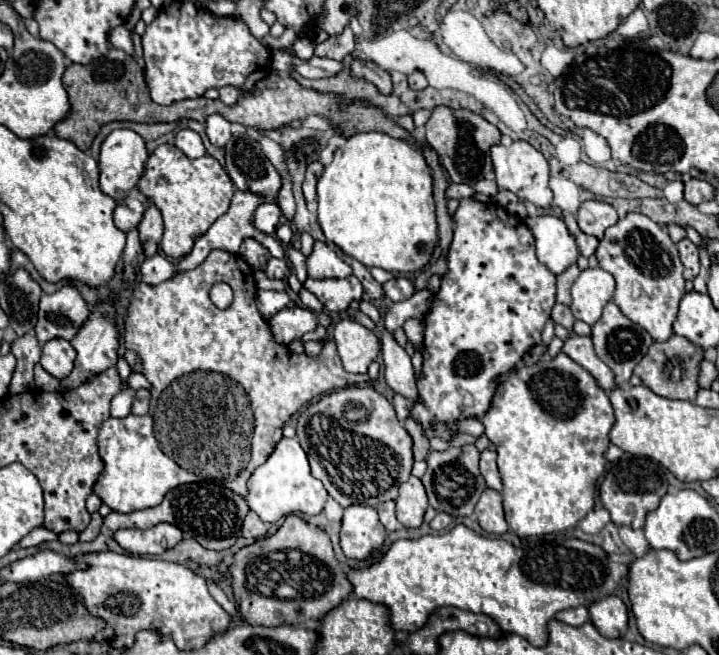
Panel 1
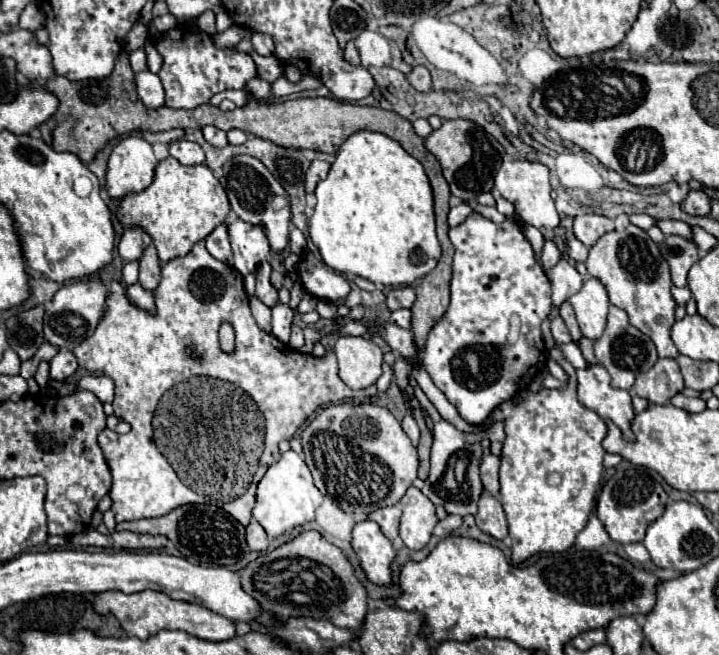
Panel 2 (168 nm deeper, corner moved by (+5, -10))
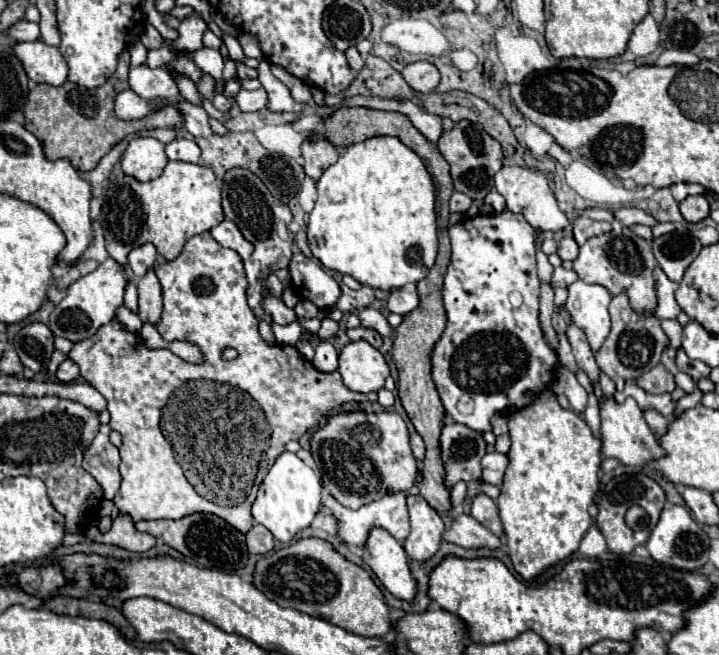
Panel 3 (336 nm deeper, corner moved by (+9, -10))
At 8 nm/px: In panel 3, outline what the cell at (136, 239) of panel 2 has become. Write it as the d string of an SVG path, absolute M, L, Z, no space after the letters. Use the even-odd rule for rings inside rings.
M143 244L143 246L137 246L129 252L129 266L133 270L133 274L137 278L141 278L147 268L151 268L155 264L155 258L157 258L157 250L153 244Z

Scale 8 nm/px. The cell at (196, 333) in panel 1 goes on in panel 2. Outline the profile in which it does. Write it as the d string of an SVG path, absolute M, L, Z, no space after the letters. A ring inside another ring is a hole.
M205 240L197 242L187 256L173 258L163 266L155 304L157 316L141 312L129 302L127 292L119 282L111 282L105 318L99 322L91 338L73 348L81 368L113 378L114 414L131 426L127 434L117 434L113 430L103 430L99 434L99 446L113 474L113 486L109 492L113 498L111 510L115 512L117 522L125 522L165 516L169 510L183 504L213 502L215 506L223 506L223 510L239 524L247 526L255 504L257 484L267 468L281 458L279 442L291 440L319 406L341 402L345 398L371 398L377 394L377 386L351 390L341 382L337 374L337 358L331 350L323 358L315 358L285 346L285 354L281 354L281 342L273 334L263 332L251 316L241 272L213 258L205 248ZM223 322L229 322L235 330L237 346L233 354L225 354L219 348L217 330ZM189 344L201 346L201 360L193 360L185 354ZM153 444L159 454L153 454Z

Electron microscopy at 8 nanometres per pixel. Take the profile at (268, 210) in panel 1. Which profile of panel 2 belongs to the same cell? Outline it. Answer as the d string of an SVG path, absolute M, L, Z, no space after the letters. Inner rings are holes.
M239 218L229 220L227 224L231 250L233 250L233 266L245 276L257 268L269 256L269 242L261 226L247 224Z

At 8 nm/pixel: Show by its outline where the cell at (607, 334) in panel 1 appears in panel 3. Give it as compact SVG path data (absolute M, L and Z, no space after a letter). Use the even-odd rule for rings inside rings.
M619 294L611 300L609 306L609 314L611 314L611 332L605 338L603 346L595 352L595 360L599 364L599 368L615 382L617 392L623 390L623 386L629 380L639 378L641 374L645 374L645 370L651 370L653 366L659 364L659 358L663 354L663 348L669 344L665 332L661 330L661 322L655 316L647 316L641 318L639 314L635 314L629 306L629 300L625 298L625 294Z

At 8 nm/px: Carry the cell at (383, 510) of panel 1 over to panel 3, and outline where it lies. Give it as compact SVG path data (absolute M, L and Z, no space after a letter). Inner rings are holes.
M397 492L397 494L387 494L385 498L381 500L375 500L367 506L361 506L357 510L349 510L345 506L341 506L335 498L327 496L325 498L325 504L327 508L331 508L331 512L337 516L339 520L339 538L347 544L353 544L353 546L363 546L365 544L365 538L369 534L369 528L371 526L381 526L385 528L397 542L403 542L409 534L409 514L407 514L407 506L405 506L405 492Z

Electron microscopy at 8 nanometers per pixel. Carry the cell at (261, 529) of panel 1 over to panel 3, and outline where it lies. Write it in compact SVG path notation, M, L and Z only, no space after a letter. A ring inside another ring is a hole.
M253 524L251 530L247 532L249 554L267 554L273 550L273 546L275 546L275 542L273 542L271 532L261 524Z

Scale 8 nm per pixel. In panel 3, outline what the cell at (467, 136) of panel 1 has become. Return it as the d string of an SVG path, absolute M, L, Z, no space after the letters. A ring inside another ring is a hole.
M461 120L453 126L453 130L443 132L437 148L441 152L441 156L449 162L451 166L451 180L453 180L453 188L457 192L467 194L473 200L483 200L489 190L493 188L493 176L497 174L497 170L501 168L501 160L503 160L503 150L501 144L497 140L493 140L481 124L477 122L469 122L469 120Z

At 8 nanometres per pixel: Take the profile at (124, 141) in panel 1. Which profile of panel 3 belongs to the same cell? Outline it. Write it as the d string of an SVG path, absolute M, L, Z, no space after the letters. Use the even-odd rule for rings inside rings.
M133 138L121 156L123 174L135 178L137 182L149 182L157 178L165 164L165 144L157 142L155 138Z

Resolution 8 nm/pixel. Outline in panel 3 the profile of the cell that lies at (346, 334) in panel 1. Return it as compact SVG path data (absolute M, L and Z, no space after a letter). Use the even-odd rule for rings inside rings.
M357 340L339 352L339 374L353 392L377 392L389 376L389 366L377 348Z

